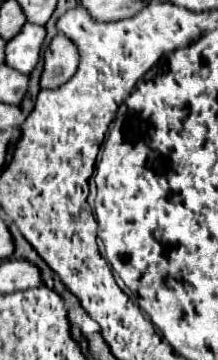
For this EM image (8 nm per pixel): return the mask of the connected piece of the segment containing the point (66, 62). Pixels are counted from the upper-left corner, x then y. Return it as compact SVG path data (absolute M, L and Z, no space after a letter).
M56 35L44 55L42 89L56 89L64 85L78 69L78 47L66 39L66 35Z

